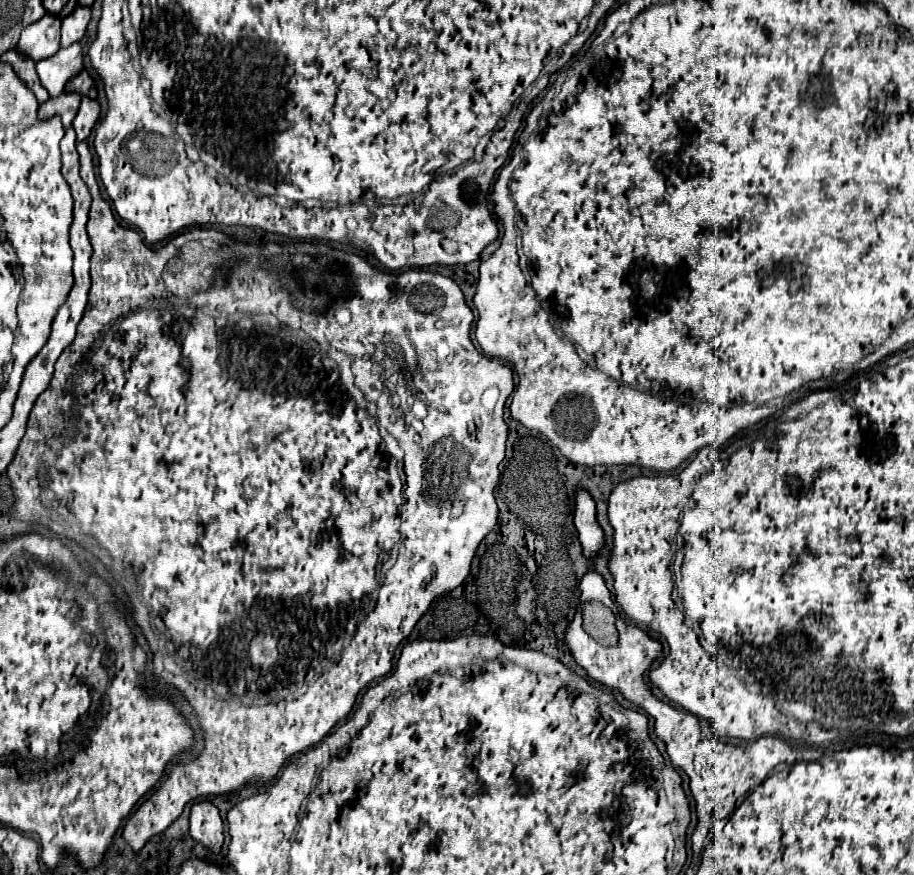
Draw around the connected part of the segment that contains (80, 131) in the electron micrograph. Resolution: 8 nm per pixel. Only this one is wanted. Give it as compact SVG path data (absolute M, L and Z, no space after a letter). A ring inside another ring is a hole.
M91 98L81 100L81 108L79 108L79 112L73 120L77 140L85 140L91 134L91 128L99 120L99 114L101 114L101 106L99 106L97 100L91 100Z

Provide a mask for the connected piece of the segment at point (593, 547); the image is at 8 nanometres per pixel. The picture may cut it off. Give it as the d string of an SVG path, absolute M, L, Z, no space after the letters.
M583 488L575 490L575 514L573 522L579 534L579 542L583 546L583 554L591 560L593 554L603 546L603 530L595 520L595 502L591 494Z

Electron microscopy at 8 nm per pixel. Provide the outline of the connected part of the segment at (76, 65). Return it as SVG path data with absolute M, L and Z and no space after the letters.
M81 42L71 44L65 50L59 50L51 58L37 62L37 74L41 84L49 90L49 96L61 94L65 82L83 70L83 50Z

